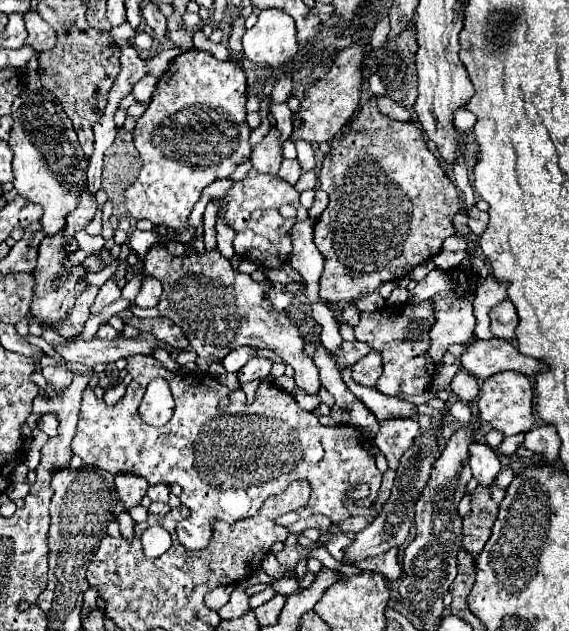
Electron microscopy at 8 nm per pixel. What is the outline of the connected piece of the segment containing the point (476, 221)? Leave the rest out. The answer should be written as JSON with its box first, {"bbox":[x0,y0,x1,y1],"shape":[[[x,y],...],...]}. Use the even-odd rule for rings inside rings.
{"bbox":[470,208,488,236],"shape":[[[478,208],[470,210],[470,230],[474,236],[482,236],[488,226],[488,212],[480,212]]]}

